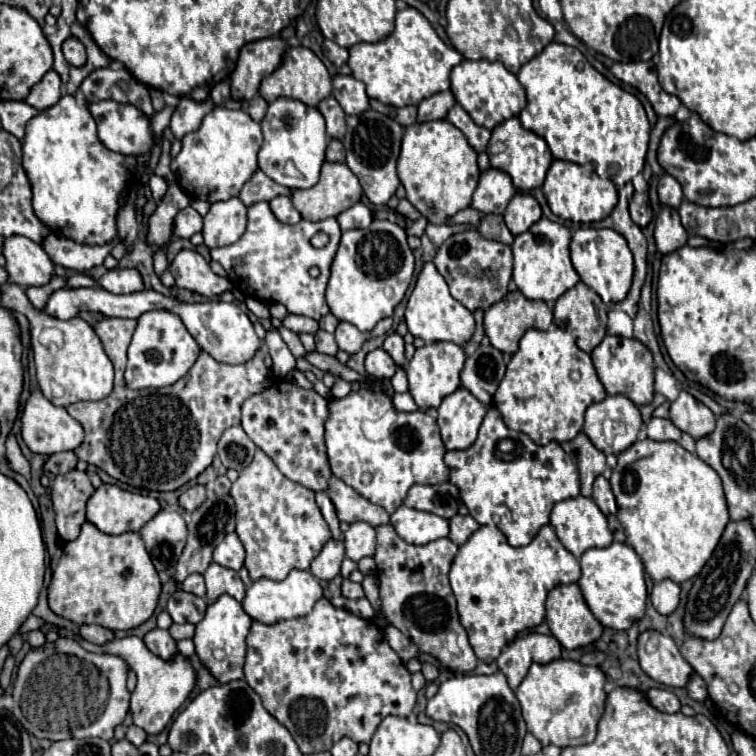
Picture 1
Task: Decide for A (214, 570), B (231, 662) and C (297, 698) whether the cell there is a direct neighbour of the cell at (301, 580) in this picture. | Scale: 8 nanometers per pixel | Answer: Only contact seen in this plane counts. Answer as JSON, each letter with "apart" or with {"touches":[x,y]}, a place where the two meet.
{"A":{"touches":[244,595]},"B":{"touches":[246,612]},"C":{"touches":[290,618]}}

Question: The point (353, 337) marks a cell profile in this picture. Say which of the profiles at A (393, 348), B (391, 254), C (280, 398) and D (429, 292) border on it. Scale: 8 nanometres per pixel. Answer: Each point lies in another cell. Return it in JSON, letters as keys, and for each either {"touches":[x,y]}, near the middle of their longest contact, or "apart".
{"A":"apart","B":{"touches":[355,326]},"C":"apart","D":"apart"}

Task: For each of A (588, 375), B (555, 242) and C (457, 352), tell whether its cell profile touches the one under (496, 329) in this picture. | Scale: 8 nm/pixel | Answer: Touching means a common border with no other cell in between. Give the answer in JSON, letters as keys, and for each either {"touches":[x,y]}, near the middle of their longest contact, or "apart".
{"A":{"touches":[523,335]},"B":{"touches":[528,298]},"C":"apart"}

